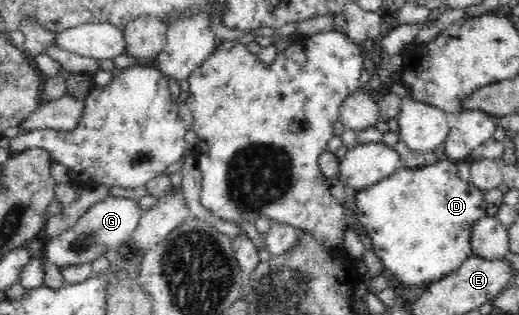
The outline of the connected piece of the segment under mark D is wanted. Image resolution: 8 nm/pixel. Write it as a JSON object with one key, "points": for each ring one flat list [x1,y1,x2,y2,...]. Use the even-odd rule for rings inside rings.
{"points":[[449,159,418,168,400,166,394,174,382,178,378,184,353,192,356,194,358,221,372,239,372,249,384,264,385,270,393,274,394,284,399,290,418,285,427,286,442,280,474,255,470,244,471,232,474,224,486,216,485,192,476,188,471,181,462,181,458,176,457,164]]}

